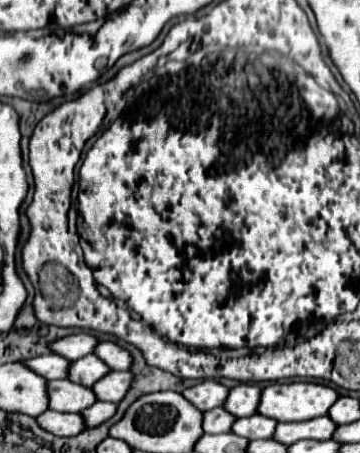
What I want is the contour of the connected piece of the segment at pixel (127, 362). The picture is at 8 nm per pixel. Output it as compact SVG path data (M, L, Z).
M99 342L95 354L109 364L113 370L129 370L131 368L131 352L121 348L115 342Z

